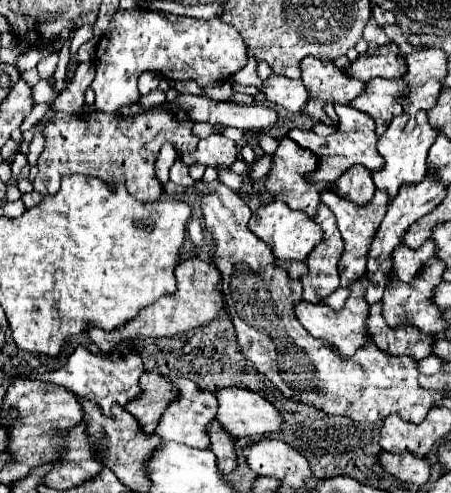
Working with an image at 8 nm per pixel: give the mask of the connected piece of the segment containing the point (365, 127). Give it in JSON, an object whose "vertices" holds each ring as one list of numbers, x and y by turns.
{"vertices":[[334,105,338,121,340,121,340,131,328,137,318,137,314,131,302,131,302,129,292,129,288,133,290,139,294,139,300,147,306,147,310,151,314,151,320,157,320,165,318,169,308,177,314,183,334,183,336,179,340,179,340,175,344,175,350,167,354,165,364,165,370,171,378,171,378,167,382,167,382,157,376,151,376,127,374,127,374,119,370,119,370,115,364,115,364,111,354,111,354,107,350,105]]}

